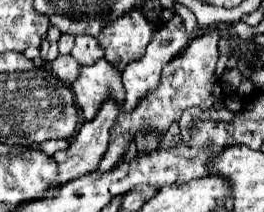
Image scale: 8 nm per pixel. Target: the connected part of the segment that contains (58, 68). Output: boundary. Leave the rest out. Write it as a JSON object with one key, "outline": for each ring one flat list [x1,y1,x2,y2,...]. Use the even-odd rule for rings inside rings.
{"outline":[[60,55,56,61,50,63,50,69,58,79,62,79,66,85,70,85,78,79,78,73,80,73,82,65,72,55,66,55,66,57]]}

